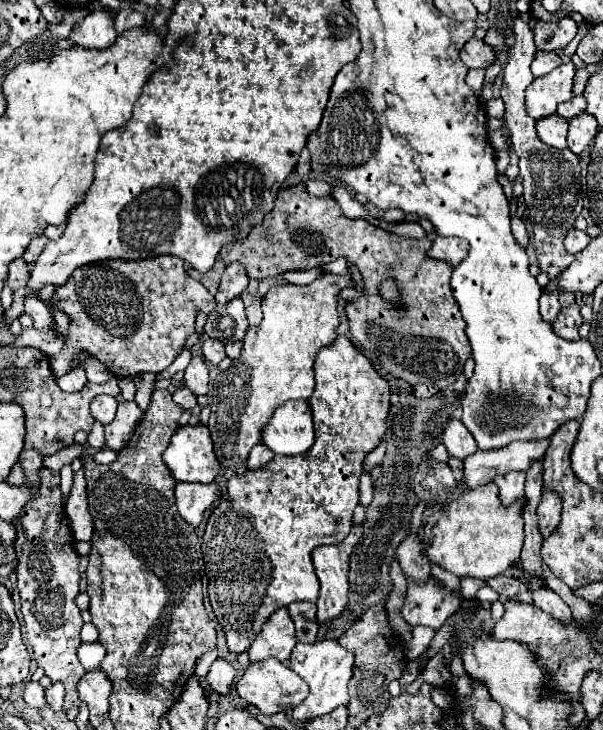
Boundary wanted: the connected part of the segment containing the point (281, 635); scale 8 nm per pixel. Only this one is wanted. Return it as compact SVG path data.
M281 607L267 619L263 631L255 637L247 653L251 661L263 661L267 657L275 657L283 665L289 665L289 655L295 643L297 643L295 625L289 617L287 607Z

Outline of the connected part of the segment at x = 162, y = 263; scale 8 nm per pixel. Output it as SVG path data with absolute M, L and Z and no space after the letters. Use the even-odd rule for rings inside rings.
M159 255L141 261L109 259L81 265L73 271L65 285L55 291L55 301L71 319L71 329L65 339L61 355L51 357L53 375L61 377L71 369L73 359L83 359L87 355L101 361L115 377L127 377L137 373L161 373L167 369L175 357L181 353L187 337L195 331L197 311L211 313L215 309L215 297L207 291L203 283L189 277L185 263L173 255Z

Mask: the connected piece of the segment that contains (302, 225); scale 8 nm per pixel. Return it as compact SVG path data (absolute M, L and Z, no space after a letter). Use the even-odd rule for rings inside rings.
M293 185L287 187L283 191L279 191L277 199L275 199L275 207L269 215L265 215L263 223L253 227L253 231L249 233L249 237L245 241L235 241L235 243L227 243L221 249L221 259L229 265L233 261L239 261L249 278L262 280L268 277L278 277L283 271L291 271L291 269L319 269L325 263L335 261L337 257L345 257L347 263L353 263L361 277L363 277L363 295L355 301L349 301L345 307L347 319L349 319L349 333L353 343L359 347L359 351L373 363L373 367L379 373L389 373L395 375L407 383L433 383L439 389L447 389L451 383L457 381L459 375L463 375L463 365L467 361L467 357L471 355L471 347L469 347L469 339L465 333L467 323L463 321L457 301L453 299L451 285L449 279L453 267L443 261L433 261L425 255L425 241L413 241L413 239L405 239L399 237L391 231L381 229L379 225L373 225L365 219L353 221L347 219L343 215L337 215L339 207L335 203L333 197L311 197L305 189L305 185ZM265 227L265 233L271 239L259 239L259 229ZM391 279L395 281L395 285L401 289L401 301L399 307L393 307L391 301L385 301L379 295L379 285L381 281Z

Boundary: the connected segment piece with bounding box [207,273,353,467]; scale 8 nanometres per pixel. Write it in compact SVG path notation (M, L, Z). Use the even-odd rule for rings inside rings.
M321 275L309 285L281 285L271 289L263 297L263 321L255 327L247 329L247 335L243 339L241 355L231 363L227 371L221 371L215 381L213 389L209 393L211 399L211 419L207 423L211 431L211 439L215 445L215 455L221 463L221 467L237 467L239 463L245 463L249 457L249 451L261 443L261 435L265 425L269 423L269 417L275 413L275 409L285 403L287 399L309 399L315 389L315 373L313 363L319 349L335 341L335 329L339 325L337 315L337 295L345 285L353 285L351 279L337 277L337 275ZM241 375L249 375L249 381L241 387Z

